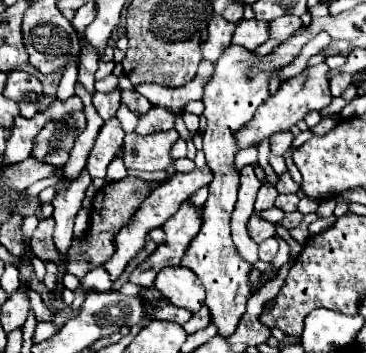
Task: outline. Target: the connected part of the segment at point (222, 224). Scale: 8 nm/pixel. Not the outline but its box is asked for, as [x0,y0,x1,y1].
[181,45,281,337]

